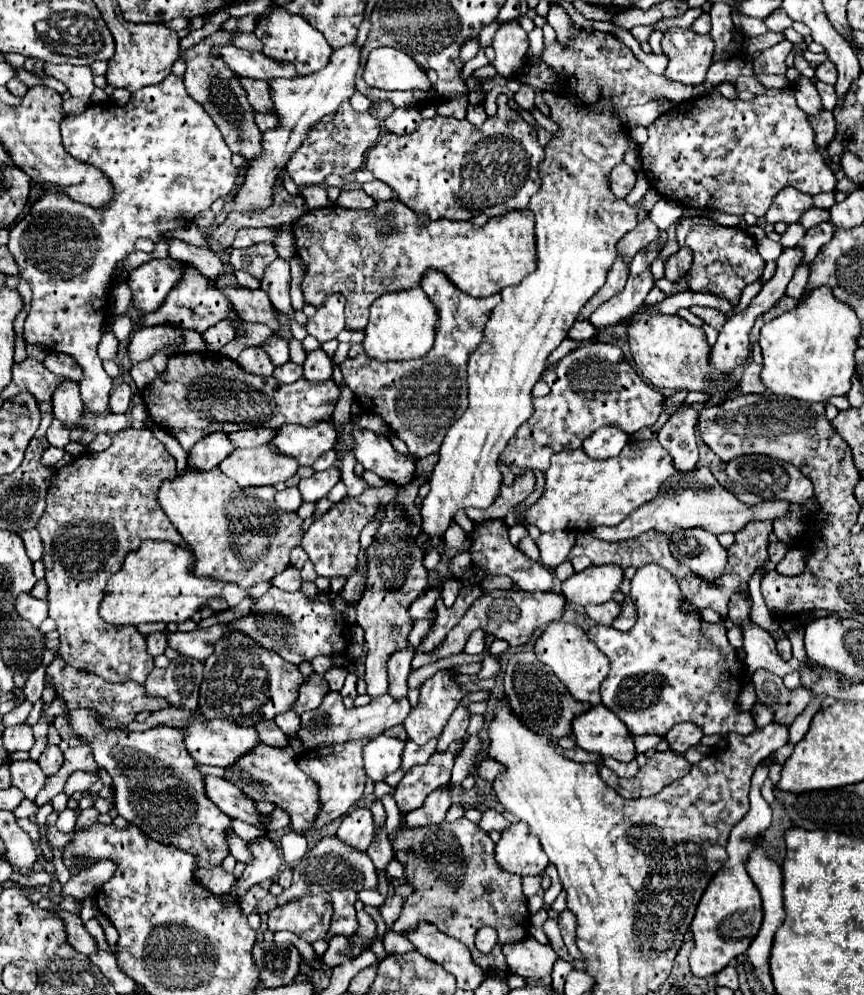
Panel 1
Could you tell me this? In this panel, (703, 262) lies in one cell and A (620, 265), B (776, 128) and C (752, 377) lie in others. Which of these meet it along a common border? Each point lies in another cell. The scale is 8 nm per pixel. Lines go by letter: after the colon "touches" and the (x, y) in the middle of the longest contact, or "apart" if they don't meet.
A: apart
B: touches (696, 211)
C: apart

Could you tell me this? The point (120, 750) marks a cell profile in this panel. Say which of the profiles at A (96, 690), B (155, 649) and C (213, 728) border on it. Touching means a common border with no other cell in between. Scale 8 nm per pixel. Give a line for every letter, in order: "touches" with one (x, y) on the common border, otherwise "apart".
A: touches (99, 716)
B: apart
C: touches (187, 748)

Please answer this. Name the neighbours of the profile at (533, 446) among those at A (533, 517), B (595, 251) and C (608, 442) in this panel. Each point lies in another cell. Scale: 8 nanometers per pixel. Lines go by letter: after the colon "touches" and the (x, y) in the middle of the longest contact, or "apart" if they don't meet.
A: touches (559, 452)
B: touches (517, 428)
C: touches (602, 427)

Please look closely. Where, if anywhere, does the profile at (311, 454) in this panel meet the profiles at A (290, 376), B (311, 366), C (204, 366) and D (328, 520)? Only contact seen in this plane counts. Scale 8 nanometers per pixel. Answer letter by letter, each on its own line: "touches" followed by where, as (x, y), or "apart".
A: apart
B: apart
C: touches (305, 426)
D: apart

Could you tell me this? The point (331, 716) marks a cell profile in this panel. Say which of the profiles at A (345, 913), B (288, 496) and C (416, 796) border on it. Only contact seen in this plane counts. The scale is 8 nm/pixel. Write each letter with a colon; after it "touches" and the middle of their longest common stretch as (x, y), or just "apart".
A: apart
B: apart
C: apart

